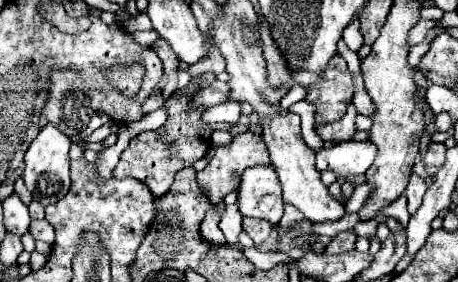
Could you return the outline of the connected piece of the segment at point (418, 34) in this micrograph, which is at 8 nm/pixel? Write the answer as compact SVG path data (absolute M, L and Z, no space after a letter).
M419 19L419 21L413 25L413 29L409 31L407 45L417 45L417 43L421 43L421 41L427 37L427 33L429 33L435 25L437 25L435 21L429 21L429 19Z

